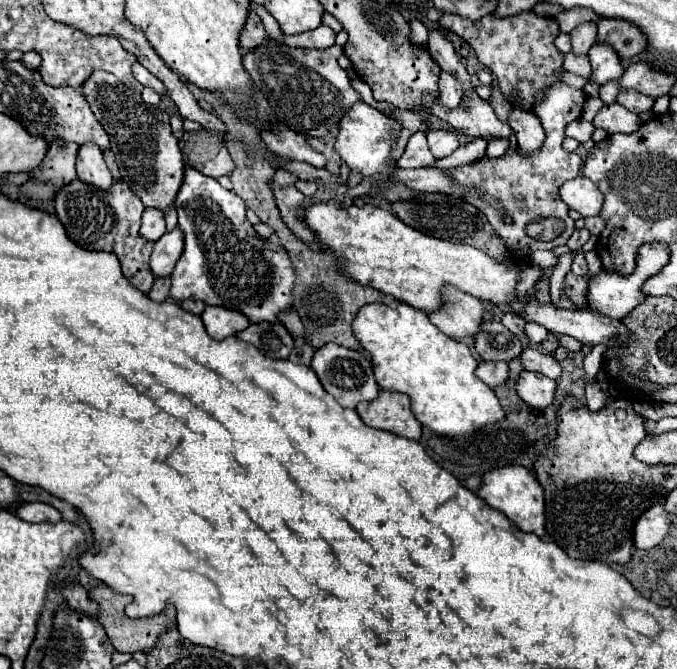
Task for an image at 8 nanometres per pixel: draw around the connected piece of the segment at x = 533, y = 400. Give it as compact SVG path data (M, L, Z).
M522 372L516 382L516 390L528 406L542 410L548 408L554 400L556 380L550 380L548 376L536 372Z

